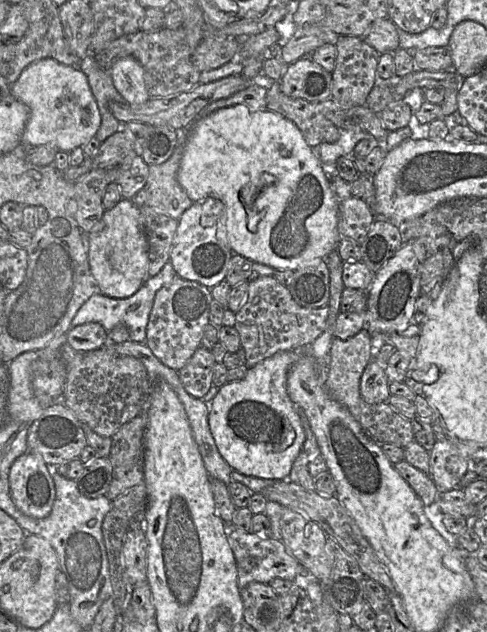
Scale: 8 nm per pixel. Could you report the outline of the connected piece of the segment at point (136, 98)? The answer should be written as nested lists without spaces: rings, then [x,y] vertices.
[[[133,56],[117,59],[110,73],[116,90],[130,105],[142,105],[150,99],[145,83],[145,69]]]

